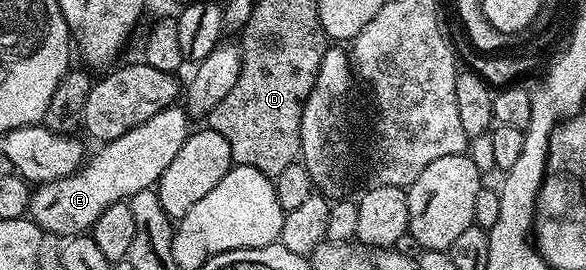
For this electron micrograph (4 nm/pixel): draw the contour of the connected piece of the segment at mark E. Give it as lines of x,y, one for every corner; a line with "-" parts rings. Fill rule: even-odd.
172,105
161,109
161,113
157,113
157,117
149,117
149,121
137,125
137,129
129,129
129,133
121,133
121,137
106,140
100,146
103,148
92,159
90,156
83,166
74,171
72,175
66,175
57,181
40,183
34,188
29,208
30,218
34,219
36,225
48,236
70,237
90,232
97,217
101,217
101,213
105,213
105,209
109,209
109,205
130,200
133,193
141,193
141,189
152,189
158,184
161,173
165,173
165,169
169,169
173,157
177,157
181,145
185,145
189,134
187,122
189,122
189,116
186,110
182,106

